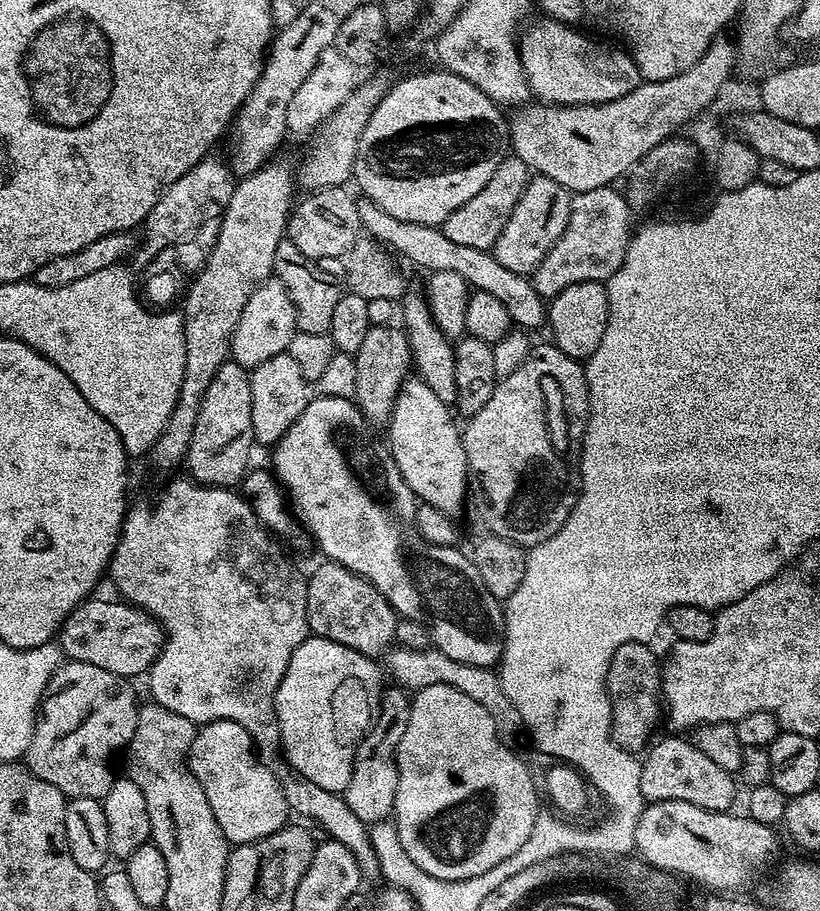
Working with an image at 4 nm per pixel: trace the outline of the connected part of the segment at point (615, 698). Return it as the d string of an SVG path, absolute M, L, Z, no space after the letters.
M626 642L618 646L618 650L614 650L614 658L610 658L604 679L604 690L612 707L612 743L633 754L639 753L639 748L644 750L649 747L653 739L652 731L656 723L662 720L662 660L650 649L648 644L638 642Z

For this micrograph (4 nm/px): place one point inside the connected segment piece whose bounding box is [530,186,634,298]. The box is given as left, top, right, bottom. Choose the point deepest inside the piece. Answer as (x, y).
(594, 244)

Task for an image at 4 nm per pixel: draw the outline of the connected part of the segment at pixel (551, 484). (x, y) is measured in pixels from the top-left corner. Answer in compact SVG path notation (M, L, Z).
M551 342L537 343L529 350L526 362L522 362L522 366L518 366L518 370L510 374L510 378L497 383L494 394L490 394L490 402L486 402L486 406L482 406L478 414L467 417L466 423L462 428L464 449L468 459L468 471L474 481L474 492L480 495L476 508L480 511L485 526L488 527L485 529L493 536L521 546L541 544L546 542L546 538L558 534L562 522L566 522L570 510L576 505L577 496L580 495L580 449L584 443L584 428L588 424L588 380L584 377L581 361L562 354L562 350L558 350Z

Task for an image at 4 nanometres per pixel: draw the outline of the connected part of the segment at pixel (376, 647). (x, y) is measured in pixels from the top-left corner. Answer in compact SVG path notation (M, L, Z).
M330 559L320 563L324 564L318 565L306 576L306 618L309 633L330 642L338 642L342 646L350 646L350 650L358 650L358 654L363 656L383 657L386 649L396 639L398 613L373 584L366 582L366 578L346 570L346 566Z

